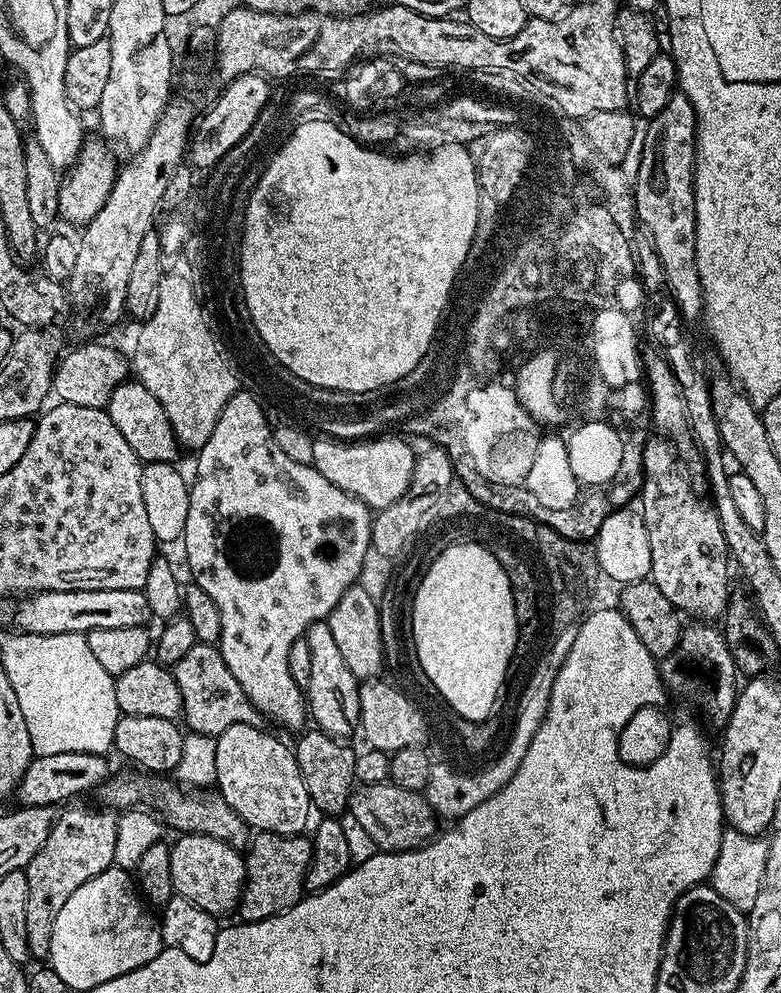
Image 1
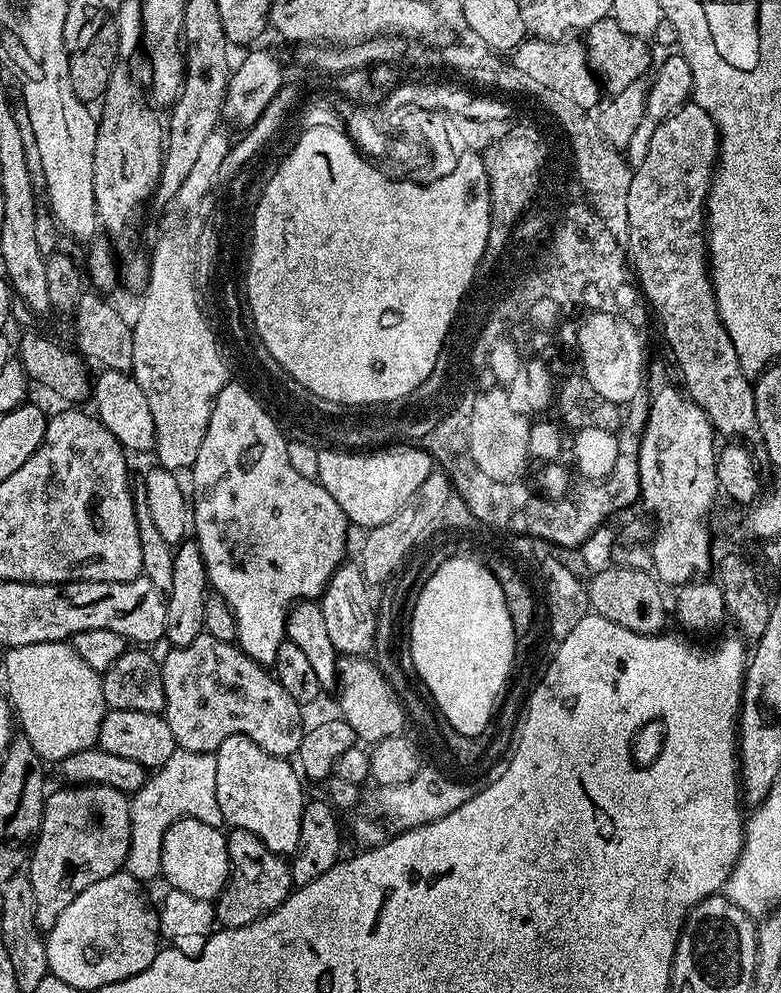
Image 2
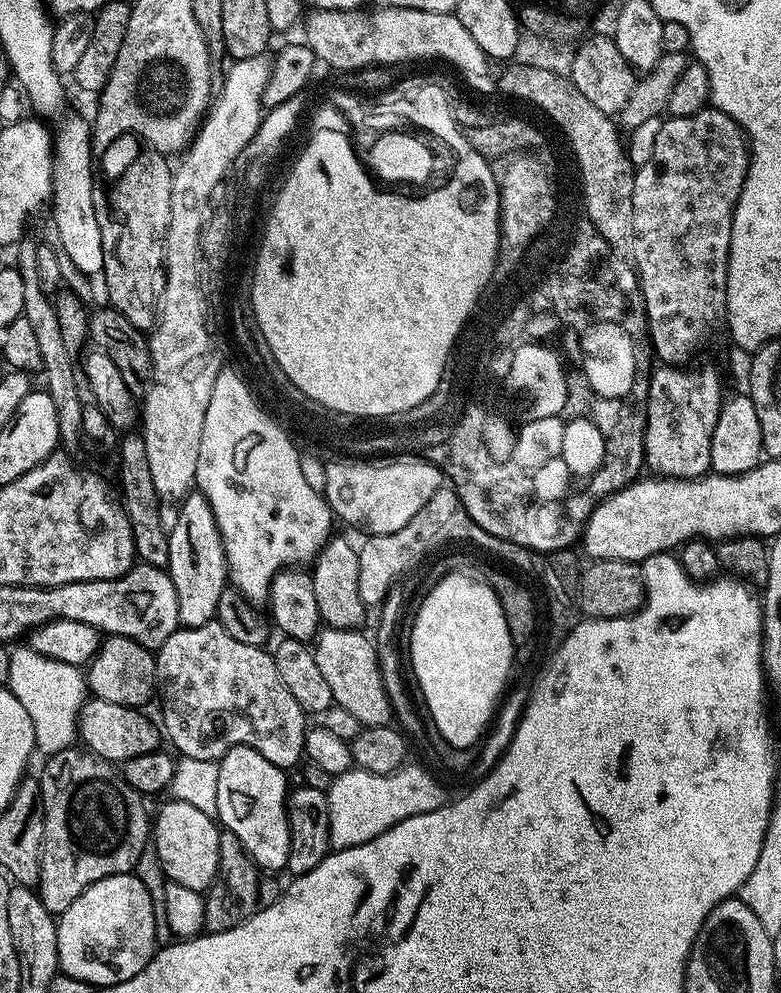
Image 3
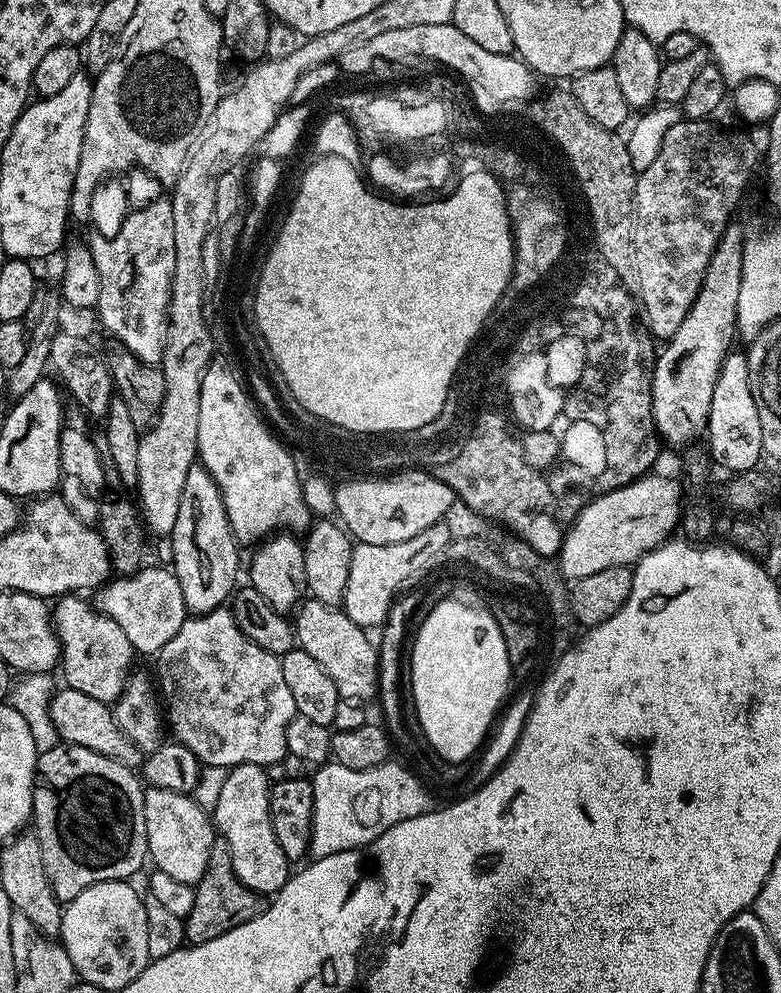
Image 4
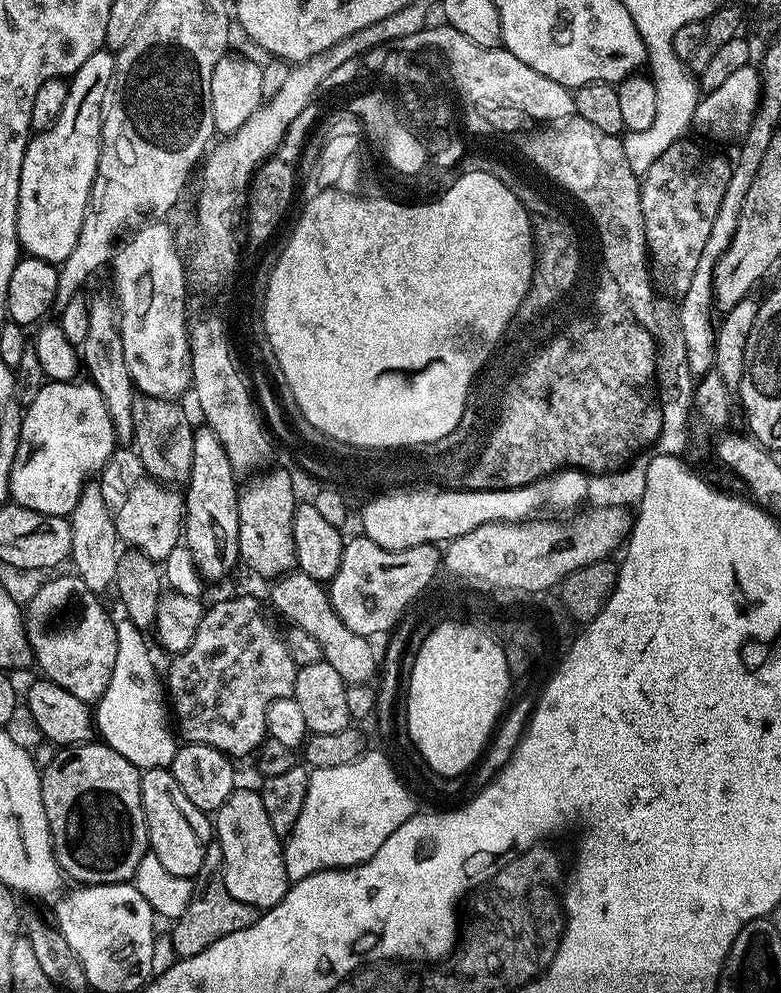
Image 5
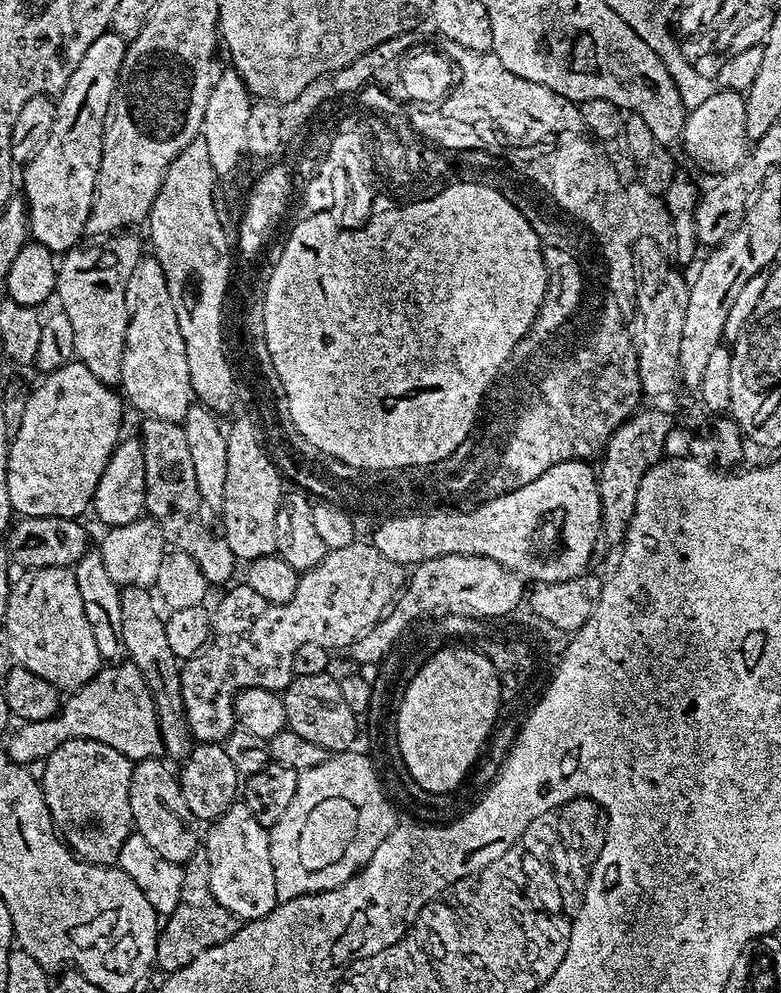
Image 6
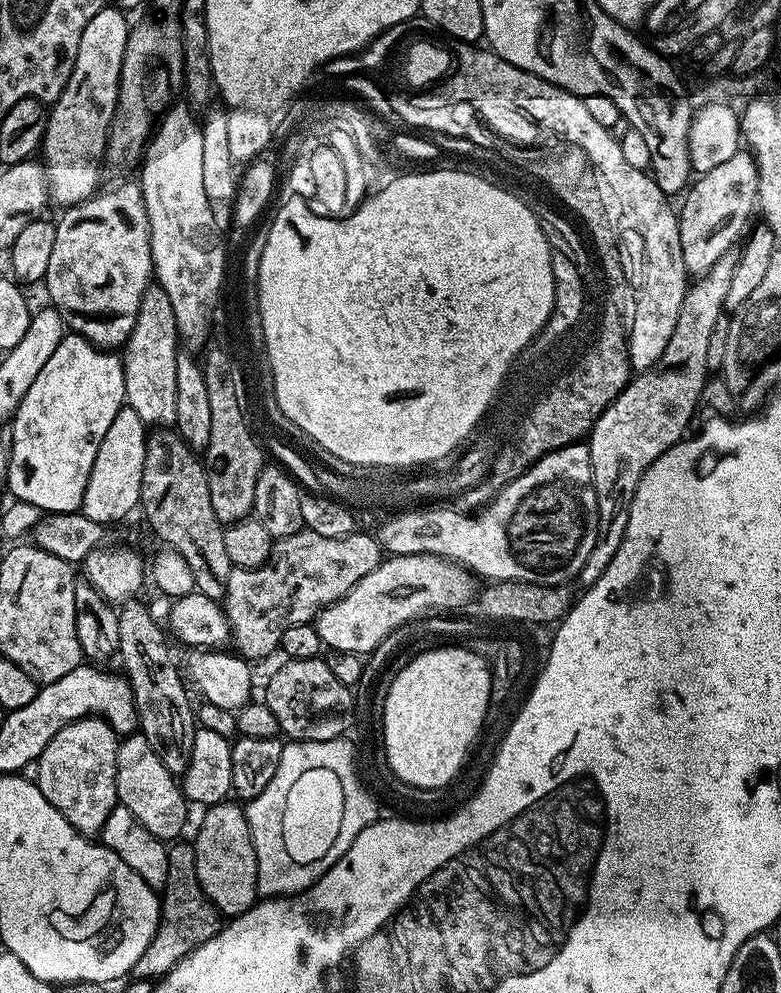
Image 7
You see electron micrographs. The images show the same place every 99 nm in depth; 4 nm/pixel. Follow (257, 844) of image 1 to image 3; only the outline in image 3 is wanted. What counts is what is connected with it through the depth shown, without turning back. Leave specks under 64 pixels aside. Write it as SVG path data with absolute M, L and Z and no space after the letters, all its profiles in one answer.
M224 830L220 833L220 845L218 846L218 862L220 872L214 878L214 882L208 887L204 898L206 906L206 918L204 927L208 932L225 932L266 910L274 901L282 895L281 885L276 885L277 877L259 868L250 857L244 853L244 847Z

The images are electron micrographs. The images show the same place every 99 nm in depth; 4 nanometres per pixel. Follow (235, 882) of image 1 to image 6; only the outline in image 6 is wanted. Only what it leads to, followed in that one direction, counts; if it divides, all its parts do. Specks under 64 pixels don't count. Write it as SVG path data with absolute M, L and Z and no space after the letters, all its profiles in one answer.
M160 758L135 761L130 778L132 822L135 831L140 832L142 838L146 838L146 842L150 842L150 846L154 846L154 850L158 850L158 854L162 854L162 858L182 866L198 850L199 844L196 843L199 840L201 843L202 836L201 833L200 836L196 833L196 827L198 827L196 815L190 810L190 806L186 806L186 798L182 798L177 773L171 772L163 762L164 760Z

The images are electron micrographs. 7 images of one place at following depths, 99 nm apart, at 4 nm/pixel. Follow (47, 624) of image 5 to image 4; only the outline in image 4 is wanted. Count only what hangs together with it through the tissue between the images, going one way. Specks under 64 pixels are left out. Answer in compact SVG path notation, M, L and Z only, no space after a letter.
M67 594L59 597L51 609L56 636L60 639L63 683L74 690L82 690L82 694L90 694L90 698L98 698L102 703L111 705L124 692L134 649L122 627L93 605L92 609L84 599L80 594Z

